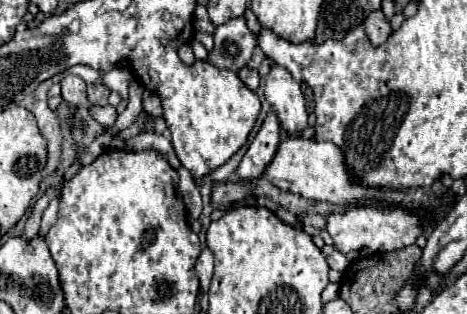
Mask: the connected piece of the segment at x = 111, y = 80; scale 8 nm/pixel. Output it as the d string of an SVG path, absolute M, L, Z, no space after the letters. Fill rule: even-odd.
M118 66L118 68L104 74L104 86L110 88L110 90L116 90L122 96L122 102L116 106L118 114L122 114L126 104L128 104L128 84L130 84L130 80L132 80L132 72L126 66Z

